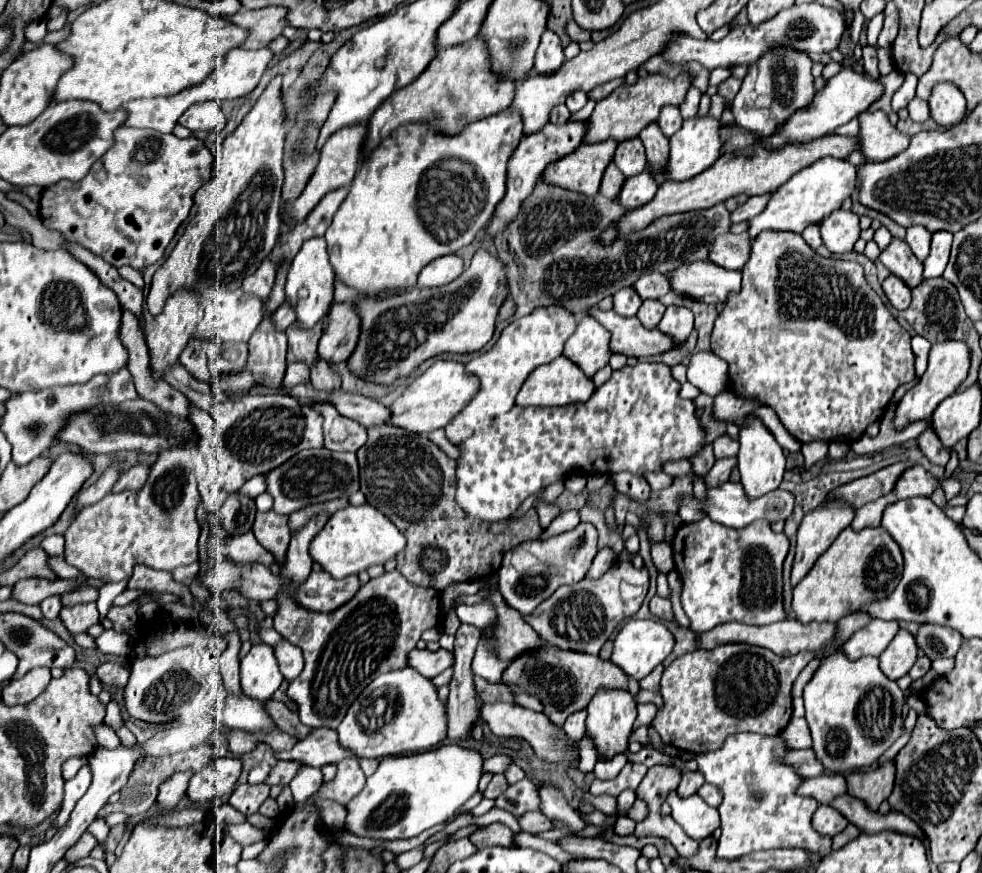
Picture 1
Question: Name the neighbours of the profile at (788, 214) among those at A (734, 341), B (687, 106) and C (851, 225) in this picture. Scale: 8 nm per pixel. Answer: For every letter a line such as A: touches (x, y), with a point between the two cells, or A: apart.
A: touches (777, 230)
B: apart
C: touches (830, 214)

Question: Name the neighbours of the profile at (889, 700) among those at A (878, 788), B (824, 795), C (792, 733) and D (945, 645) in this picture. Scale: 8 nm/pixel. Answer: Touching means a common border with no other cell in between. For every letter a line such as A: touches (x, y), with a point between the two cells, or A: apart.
A: touches (860, 770)
B: touches (833, 774)
C: touches (807, 721)
D: apart

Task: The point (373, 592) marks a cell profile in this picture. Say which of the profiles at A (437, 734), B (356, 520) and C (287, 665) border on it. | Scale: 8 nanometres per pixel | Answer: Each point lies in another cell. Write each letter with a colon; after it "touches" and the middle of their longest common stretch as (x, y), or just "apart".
A: touches (365, 687)
B: touches (314, 538)
C: touches (302, 655)

